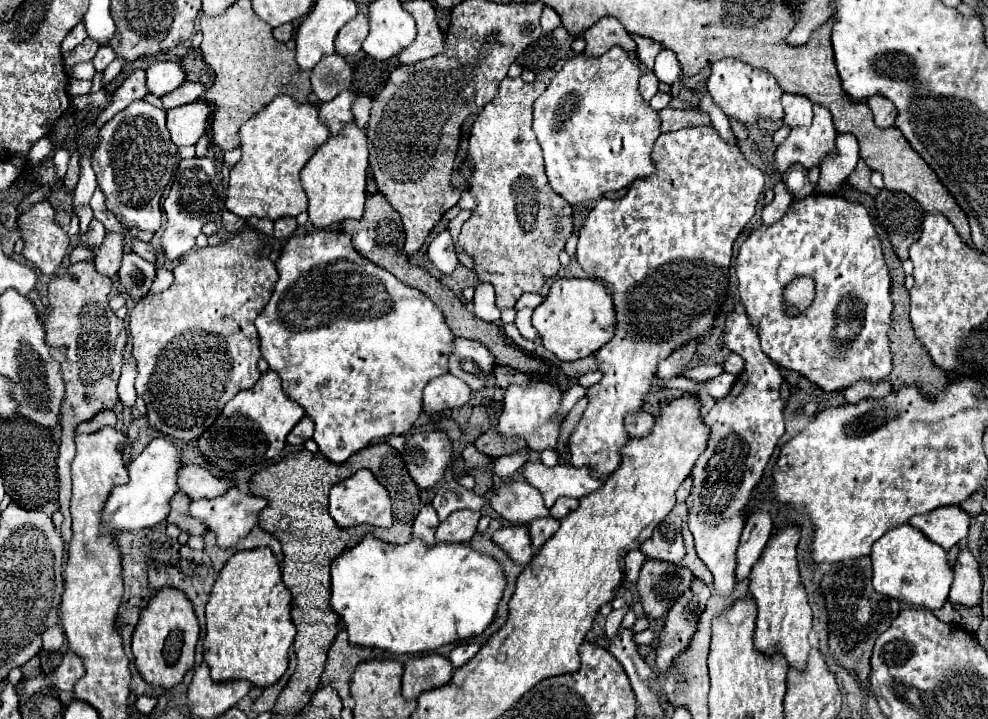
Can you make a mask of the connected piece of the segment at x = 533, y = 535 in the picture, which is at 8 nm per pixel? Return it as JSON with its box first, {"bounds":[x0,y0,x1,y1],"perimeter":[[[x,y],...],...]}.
{"bounds":[528,518,560,550],"perimeter":[[[542,518],[542,520],[534,520],[528,524],[530,528],[530,540],[532,540],[532,548],[538,550],[548,538],[554,536],[554,532],[558,530],[560,522],[554,518]]]}

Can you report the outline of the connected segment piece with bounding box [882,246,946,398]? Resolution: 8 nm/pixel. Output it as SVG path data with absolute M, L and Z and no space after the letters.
M882 246L884 250L884 258L886 264L890 268L890 278L892 278L892 302L894 302L894 312L892 312L892 326L890 326L890 352L892 352L892 374L890 374L890 384L894 390L900 390L904 386L916 386L922 390L924 396L934 398L938 392L942 392L946 388L944 384L944 372L940 368L936 368L928 356L928 352L922 348L922 344L918 342L908 310L910 310L910 298L908 298L908 290L904 288L904 270L902 270L902 262L900 258L894 254L892 246Z

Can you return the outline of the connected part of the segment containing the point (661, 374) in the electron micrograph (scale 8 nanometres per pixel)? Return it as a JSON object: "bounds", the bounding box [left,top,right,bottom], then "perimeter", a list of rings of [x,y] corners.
{"bounds":[658,342,696,382],"perimeter":[[[690,342],[688,346],[676,350],[670,358],[662,360],[658,364],[658,378],[664,380],[664,382],[668,382],[668,380],[680,376],[688,368],[688,362],[692,360],[694,352],[696,352],[696,342]]]}

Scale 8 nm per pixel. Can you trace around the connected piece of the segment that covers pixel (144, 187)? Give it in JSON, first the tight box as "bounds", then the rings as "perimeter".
{"bounds":[92,100,178,232],"perimeter":[[[144,100],[132,102],[124,112],[118,112],[110,122],[100,128],[98,144],[92,152],[92,168],[98,178],[98,186],[106,196],[106,208],[126,226],[138,230],[156,232],[162,224],[160,198],[166,186],[172,182],[172,174],[178,168],[178,148],[172,144],[166,128],[166,110],[156,108]]]}

